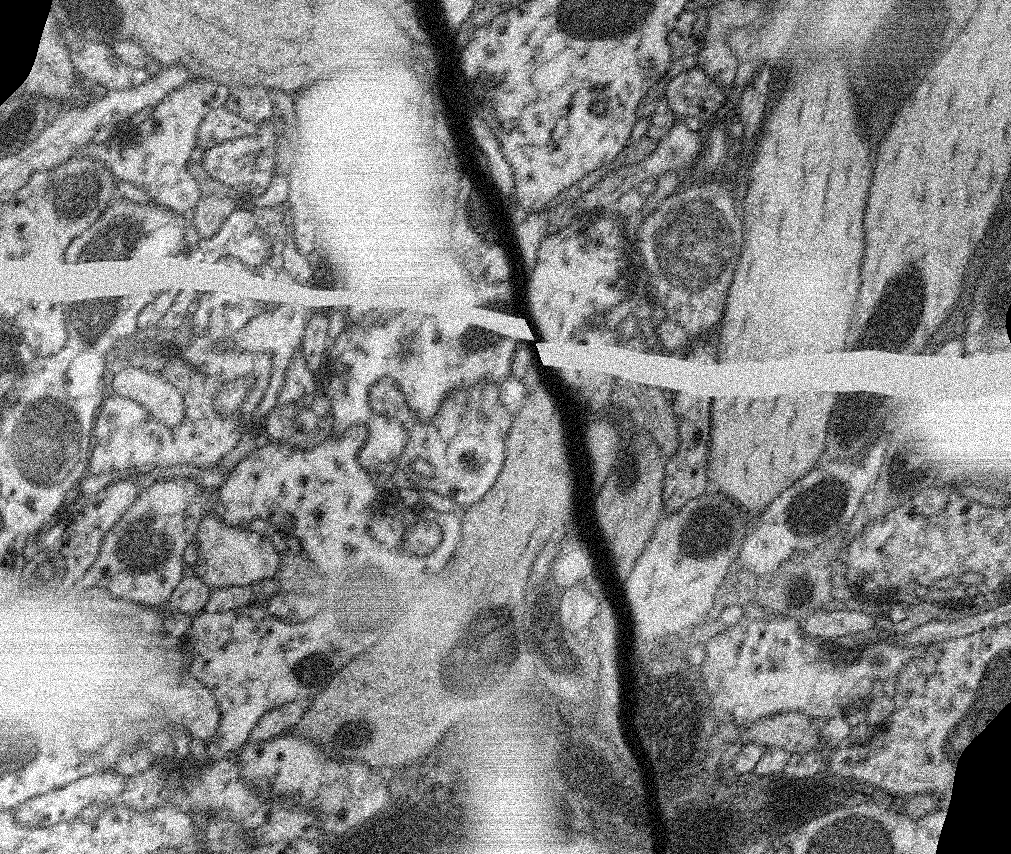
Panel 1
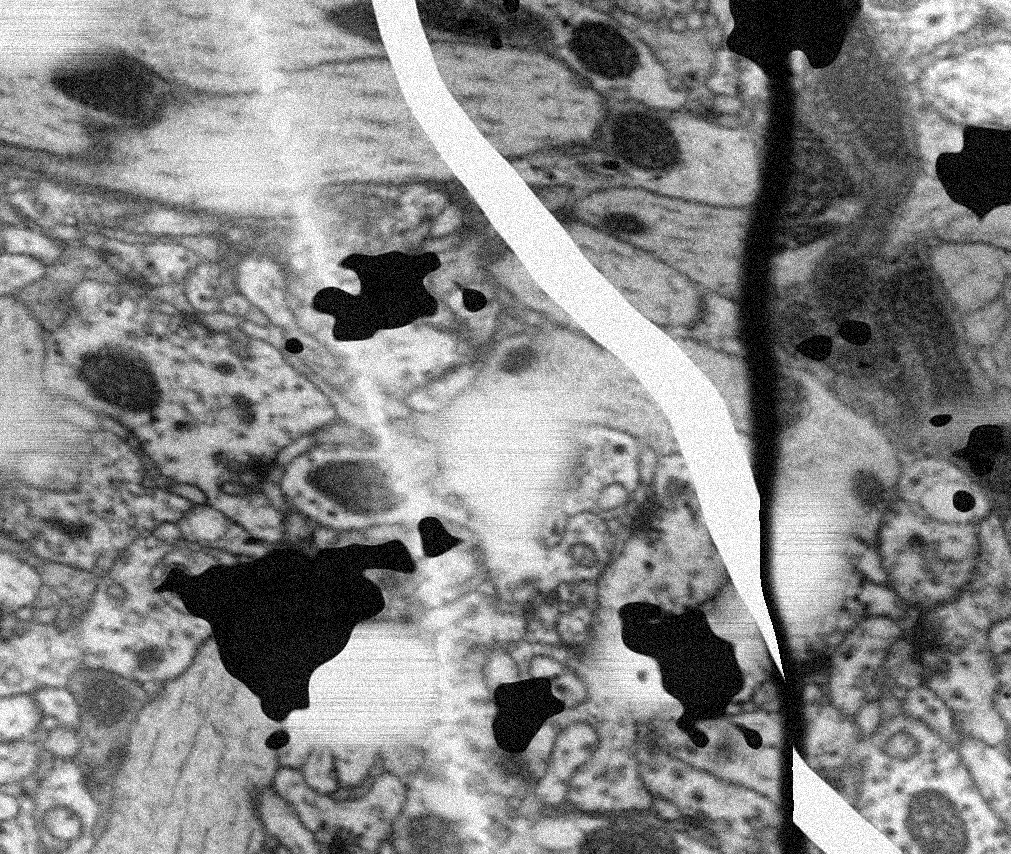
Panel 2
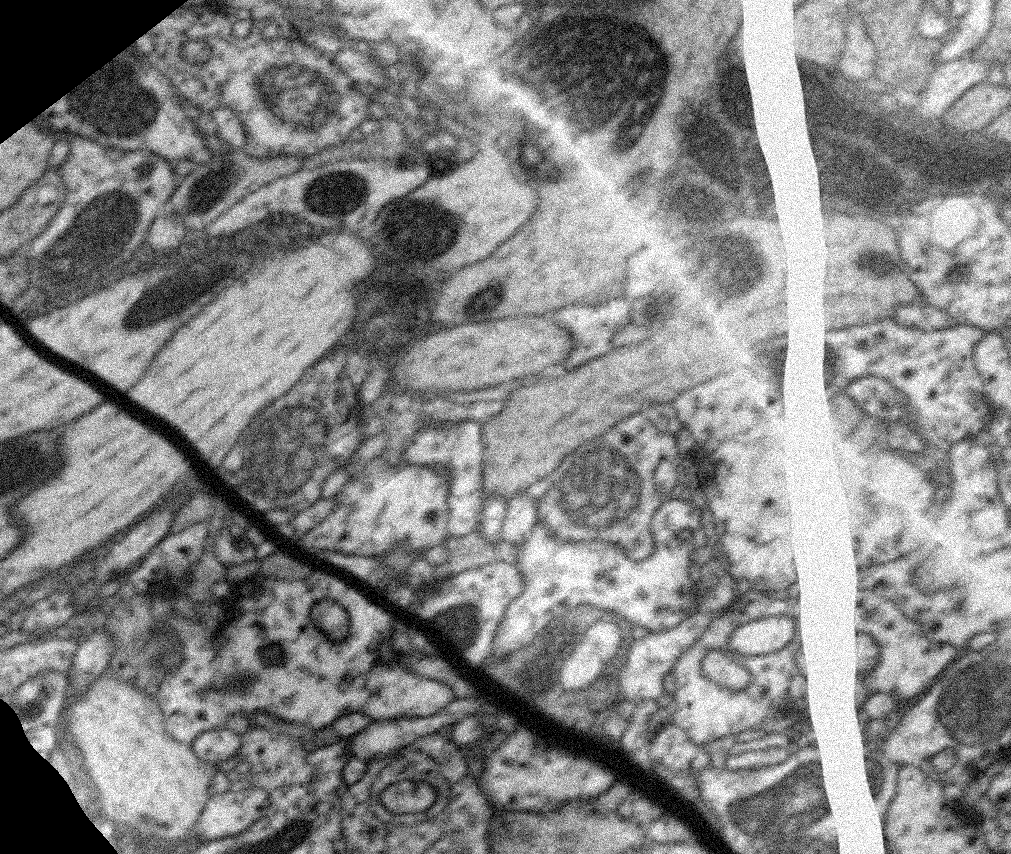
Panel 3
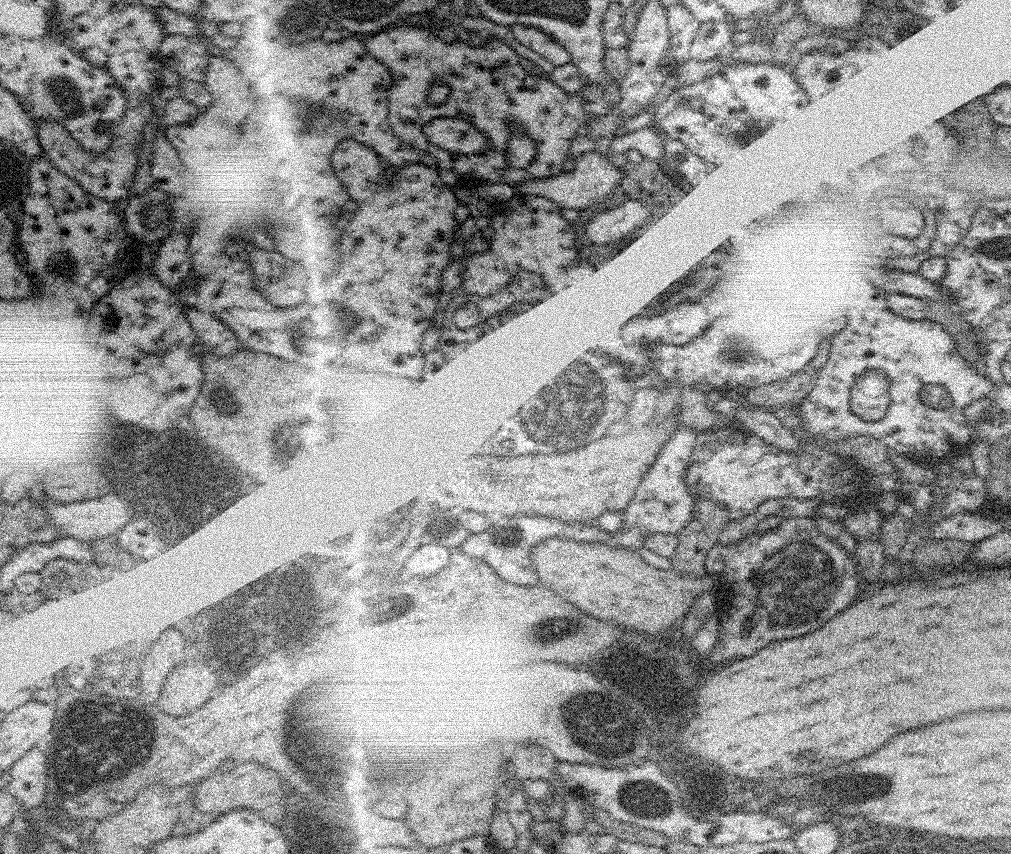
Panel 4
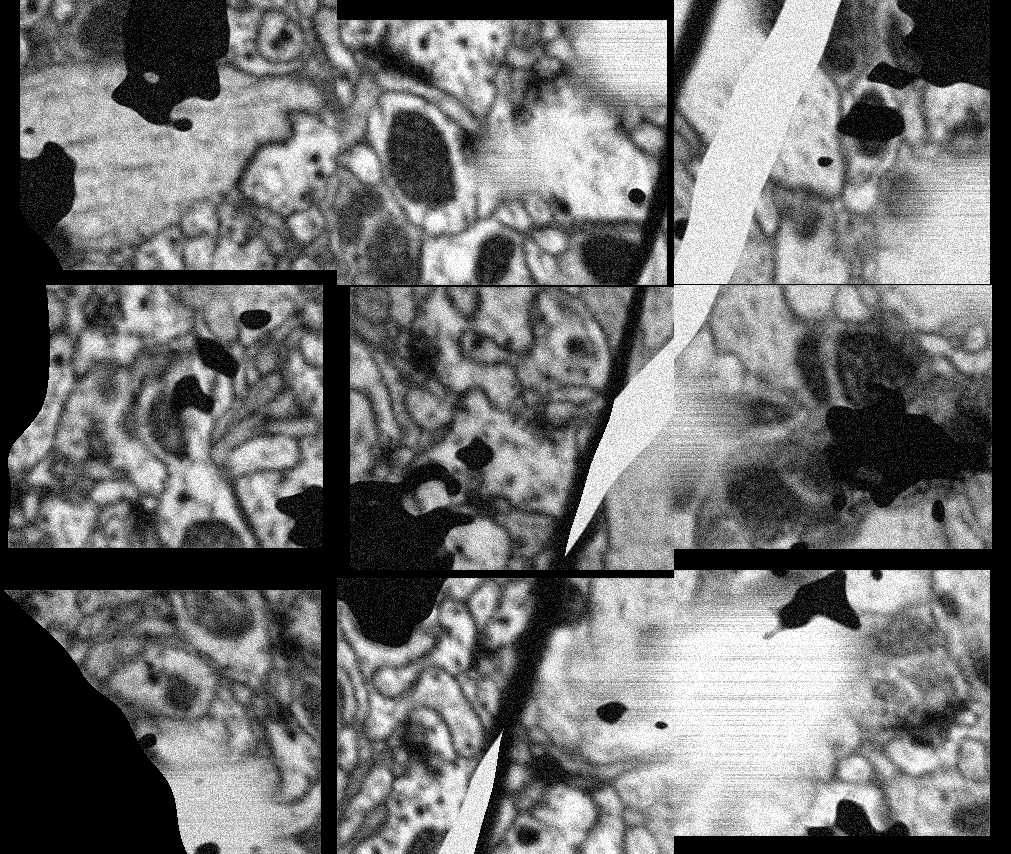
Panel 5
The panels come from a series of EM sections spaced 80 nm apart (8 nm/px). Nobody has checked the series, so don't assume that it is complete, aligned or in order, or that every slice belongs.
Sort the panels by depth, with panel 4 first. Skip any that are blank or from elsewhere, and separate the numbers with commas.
4, 3, 2, 1, 5

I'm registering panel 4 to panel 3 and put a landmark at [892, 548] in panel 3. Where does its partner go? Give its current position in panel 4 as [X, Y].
[362, 160]

